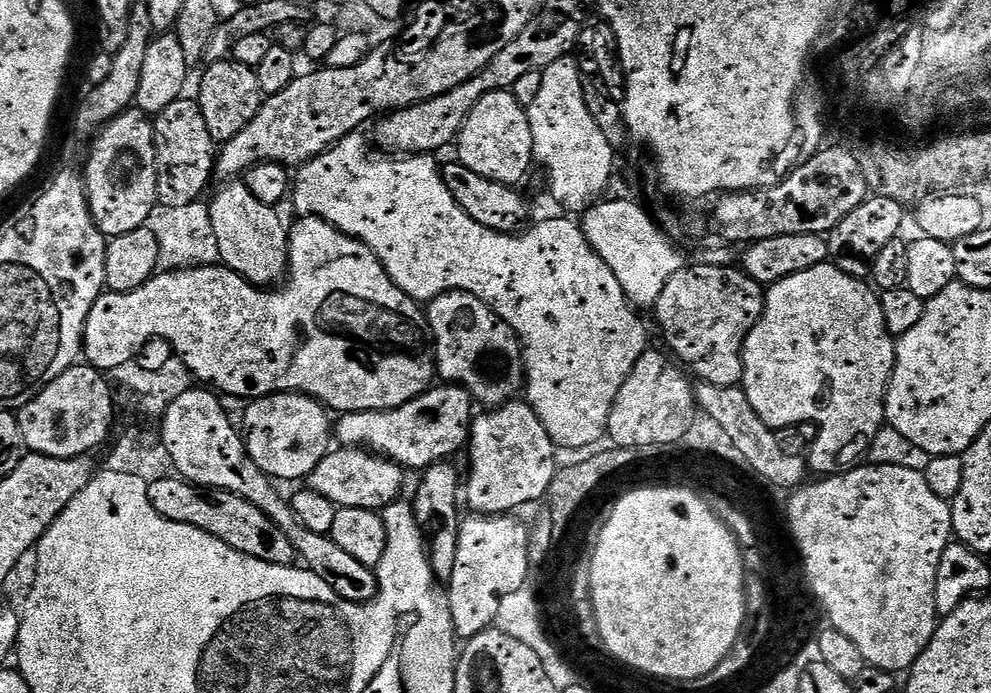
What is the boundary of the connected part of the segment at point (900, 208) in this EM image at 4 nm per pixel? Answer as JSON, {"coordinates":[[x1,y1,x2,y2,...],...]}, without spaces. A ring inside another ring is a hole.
{"coordinates":[[879,194,869,195,867,200,850,210,850,214,846,214,846,218,842,218,842,222,838,222,838,226,834,226,831,232,827,233,828,260,846,274,867,277,872,271,872,263,882,249,901,235,904,212,905,205,894,202,894,198,886,198]]}

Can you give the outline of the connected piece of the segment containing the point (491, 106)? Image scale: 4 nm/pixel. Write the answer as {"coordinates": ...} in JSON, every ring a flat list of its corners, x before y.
{"coordinates":[[510,90,491,92,477,102,464,119,459,144,459,163,474,170,474,174,482,174,482,178,490,178,494,182,519,185,519,180,534,168,534,138,530,134,528,109,514,98]]}

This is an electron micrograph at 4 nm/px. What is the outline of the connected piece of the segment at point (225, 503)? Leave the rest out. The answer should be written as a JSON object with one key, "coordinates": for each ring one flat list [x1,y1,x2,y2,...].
{"coordinates":[[183,478,175,479,153,479,148,485,150,506,154,506,154,510,158,510,162,518,206,530,206,534,226,542,226,546,250,558,289,566,297,563,298,557,290,538,286,538,286,534,282,534,282,530,274,526,274,522,266,514,262,514,262,510,258,510,258,506,246,502,246,498,238,494,225,492,222,488,202,488,199,484,190,484]]}

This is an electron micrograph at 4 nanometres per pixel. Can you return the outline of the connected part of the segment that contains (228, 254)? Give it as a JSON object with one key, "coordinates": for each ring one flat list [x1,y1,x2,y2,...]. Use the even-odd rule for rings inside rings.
{"coordinates":[[228,182,224,189,207,205,210,220,214,224,215,237,223,267,234,270,243,280,257,286,272,286,285,279,288,271,288,228,271,204,258,202,254,194,242,182]]}

